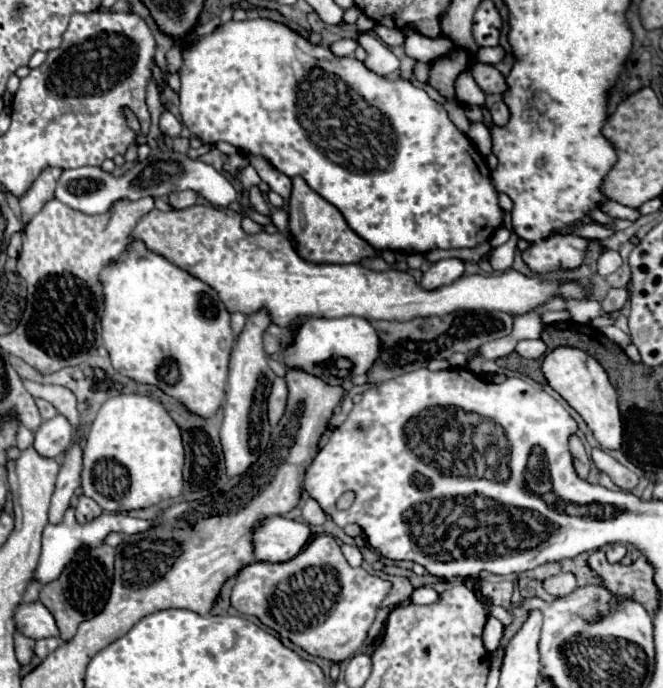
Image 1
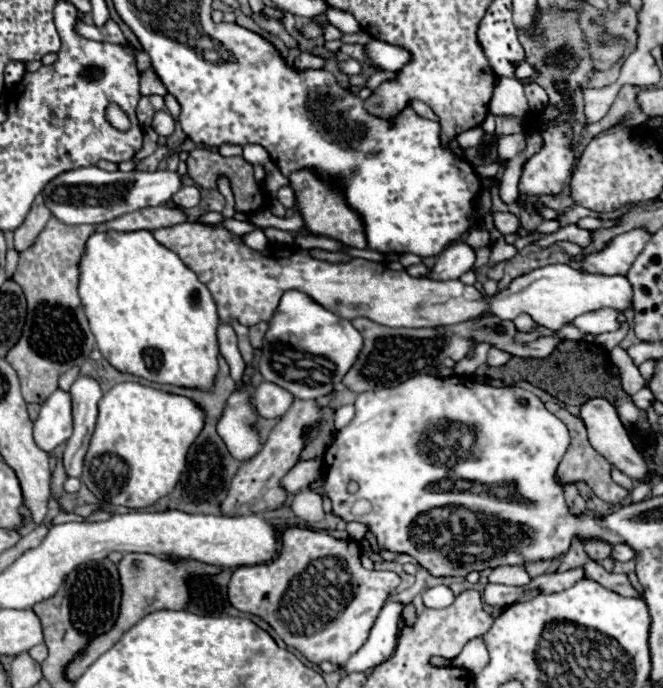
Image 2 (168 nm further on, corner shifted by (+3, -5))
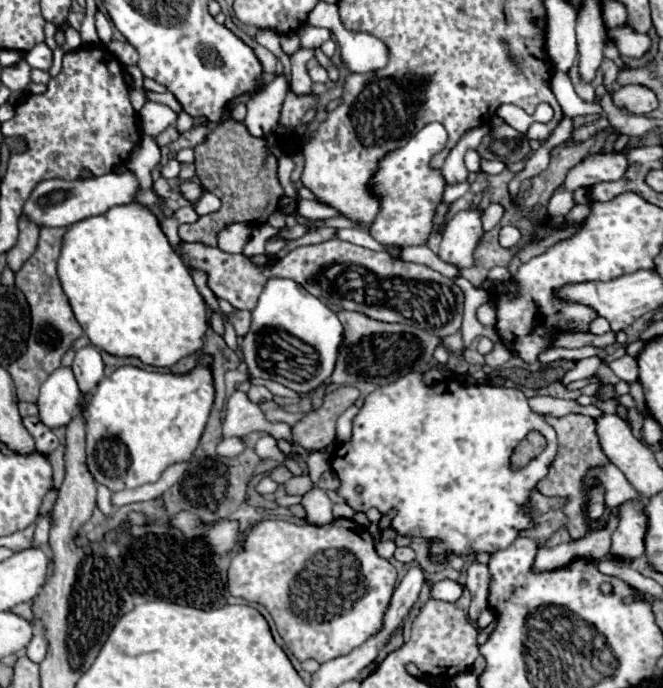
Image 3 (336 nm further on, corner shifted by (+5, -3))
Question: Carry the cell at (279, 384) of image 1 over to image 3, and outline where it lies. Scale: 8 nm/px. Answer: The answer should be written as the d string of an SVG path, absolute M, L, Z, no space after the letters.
M250 386L250 390L248 390L248 398L250 398L252 402L260 404L260 402L272 400L274 396L272 396L272 394L270 394L270 390L268 390L268 388L264 388L264 386Z

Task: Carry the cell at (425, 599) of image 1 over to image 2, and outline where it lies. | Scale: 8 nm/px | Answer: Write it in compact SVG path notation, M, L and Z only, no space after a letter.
M440 584L440 586L428 588L422 598L424 598L424 604L428 608L446 608L446 606L450 606L454 602L454 592L448 586Z

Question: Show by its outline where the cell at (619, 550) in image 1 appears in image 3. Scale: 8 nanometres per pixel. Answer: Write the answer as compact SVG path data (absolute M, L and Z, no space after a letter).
M626 502L618 506L620 526L612 534L612 548L610 554L618 560L638 558L644 554L644 532L646 532L646 518L644 512L636 502Z

